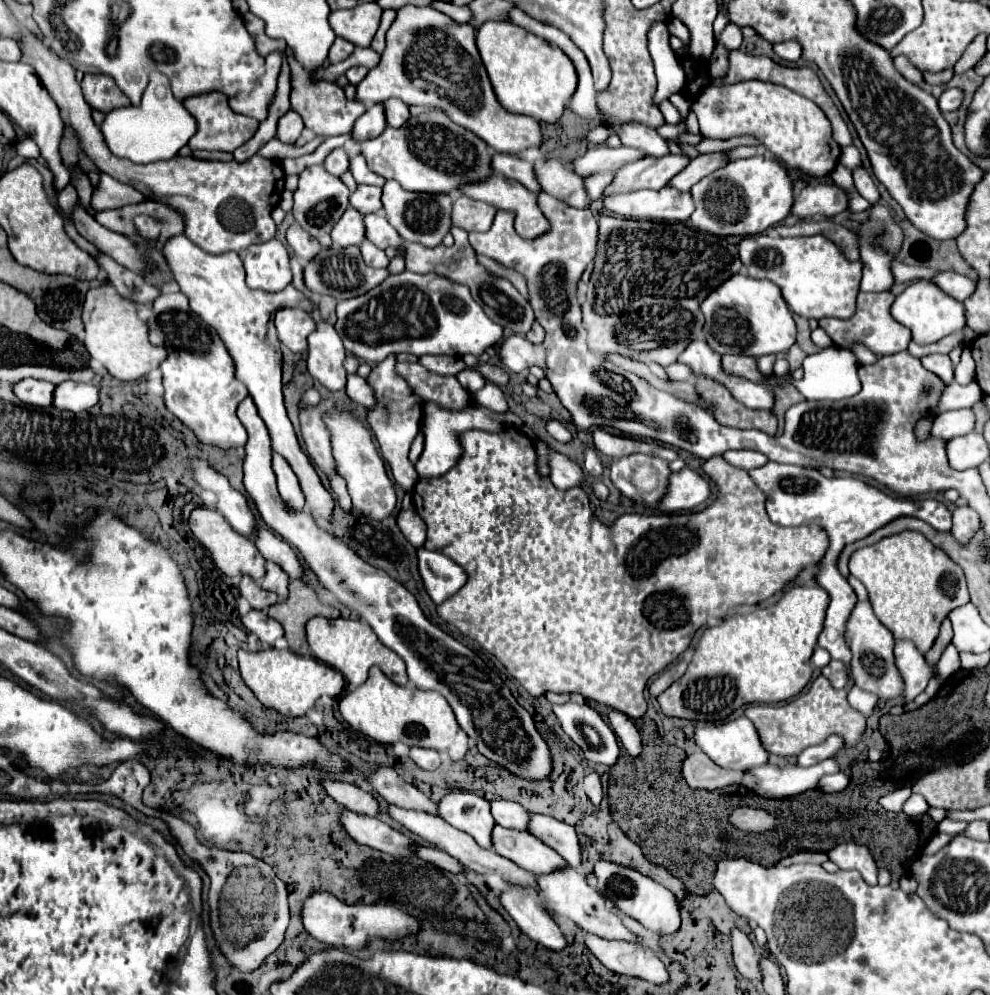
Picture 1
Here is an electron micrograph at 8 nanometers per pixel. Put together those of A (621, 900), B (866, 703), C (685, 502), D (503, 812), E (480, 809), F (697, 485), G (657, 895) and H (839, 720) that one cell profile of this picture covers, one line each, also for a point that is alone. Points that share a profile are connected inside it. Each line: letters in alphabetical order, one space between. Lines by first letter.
A G
B
C F
D
E
H

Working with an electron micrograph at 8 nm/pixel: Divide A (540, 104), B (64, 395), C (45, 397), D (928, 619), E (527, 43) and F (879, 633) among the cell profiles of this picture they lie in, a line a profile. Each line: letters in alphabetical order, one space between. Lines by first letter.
A E
B
C
D
F

